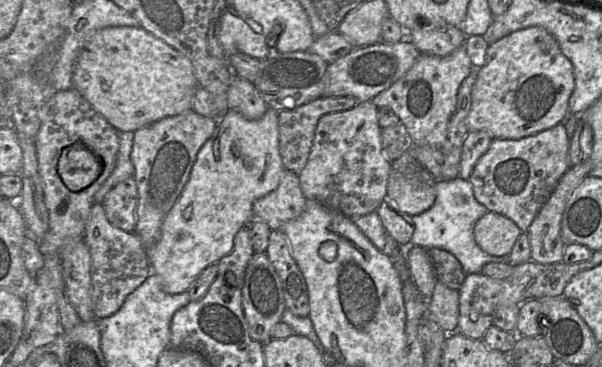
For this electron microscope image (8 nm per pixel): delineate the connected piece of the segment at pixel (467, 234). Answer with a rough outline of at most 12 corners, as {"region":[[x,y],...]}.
{"region":[[437,181],[413,216],[407,247],[446,250],[467,275],[505,258],[484,252],[474,225],[487,208],[470,181]]}

